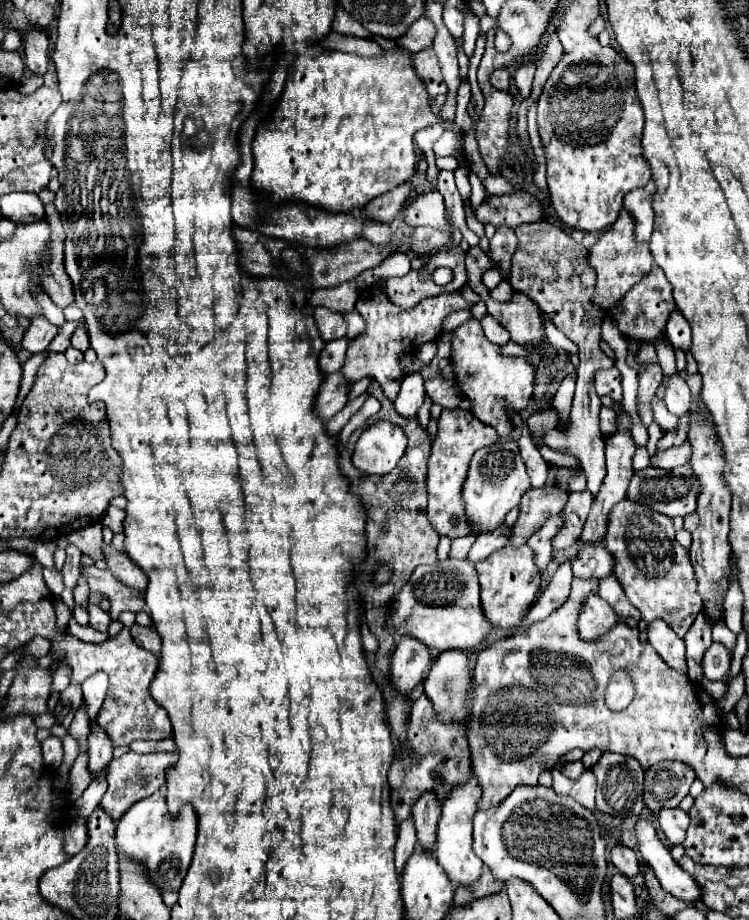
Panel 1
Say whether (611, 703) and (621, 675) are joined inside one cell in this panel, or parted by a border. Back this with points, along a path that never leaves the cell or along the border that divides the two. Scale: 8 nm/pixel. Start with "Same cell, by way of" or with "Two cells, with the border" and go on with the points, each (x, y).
Same cell, by way of (621, 687)

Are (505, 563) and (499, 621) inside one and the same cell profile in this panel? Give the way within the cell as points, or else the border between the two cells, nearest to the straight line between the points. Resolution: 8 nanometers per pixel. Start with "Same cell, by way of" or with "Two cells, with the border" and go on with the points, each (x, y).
Same cell, by way of (502, 597), (493, 608)

